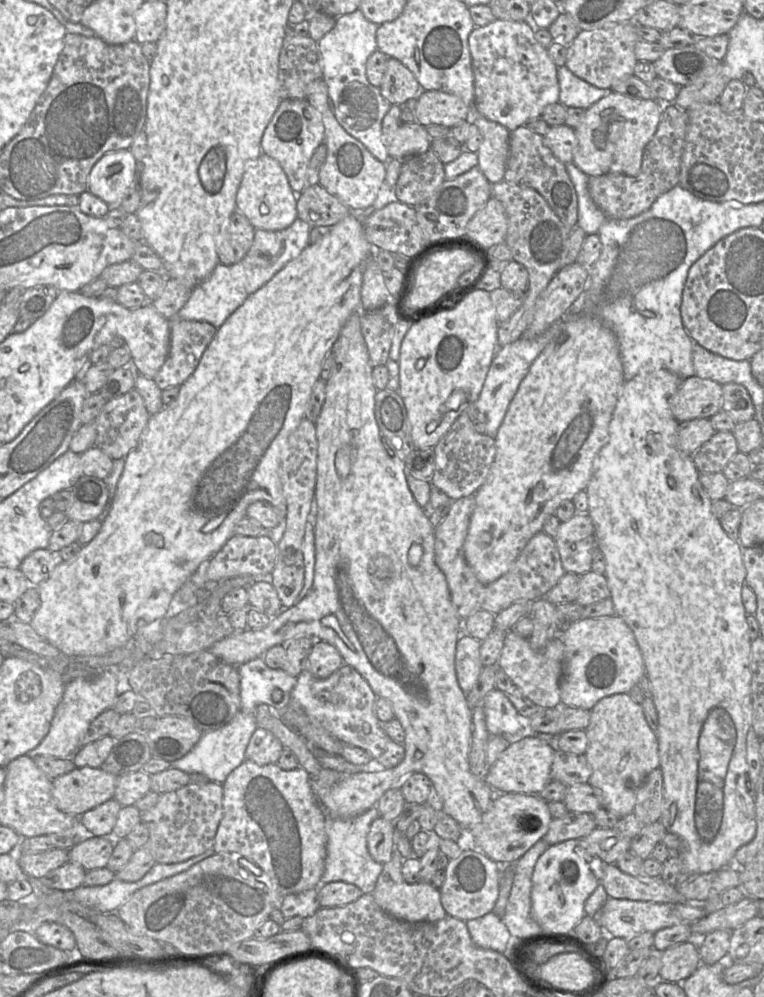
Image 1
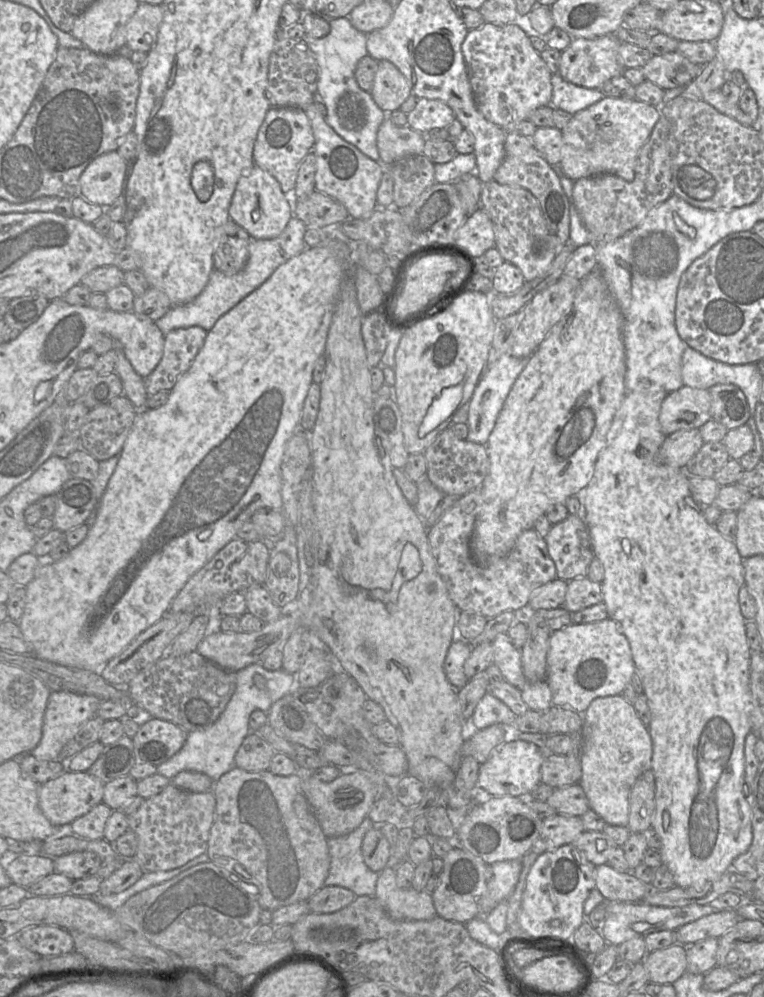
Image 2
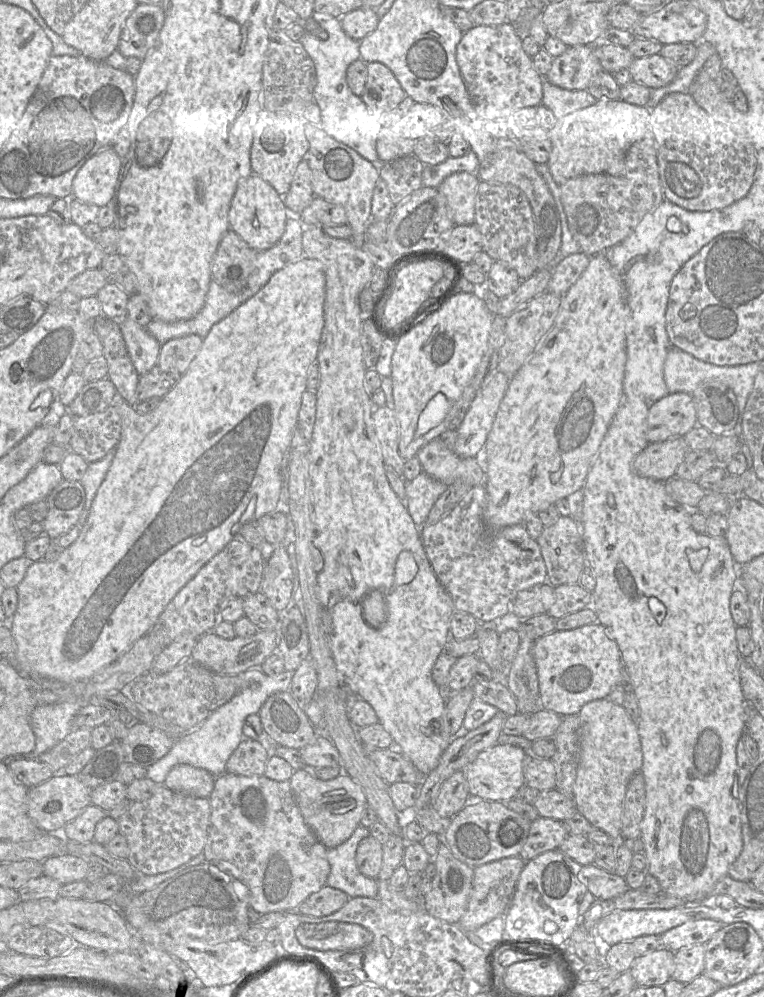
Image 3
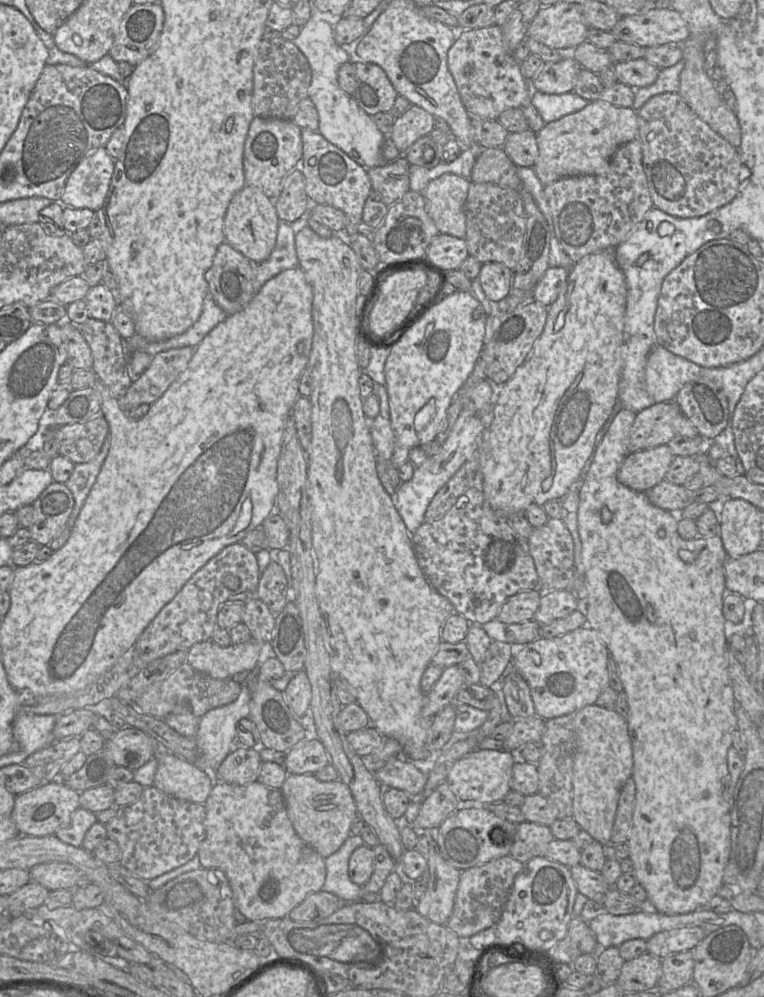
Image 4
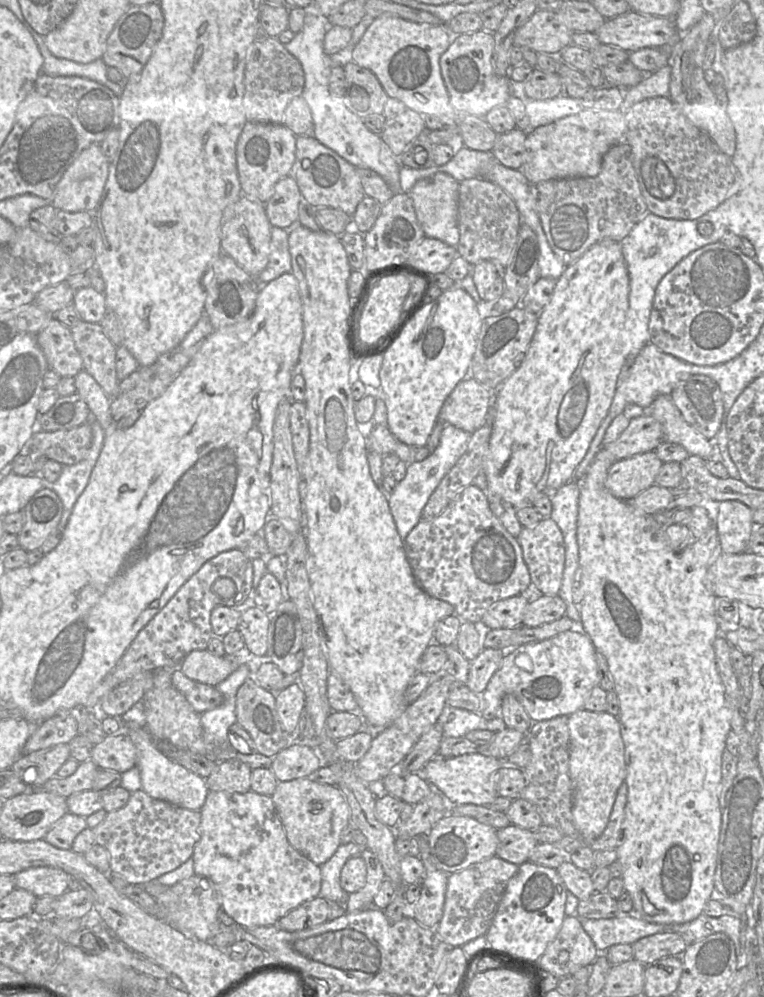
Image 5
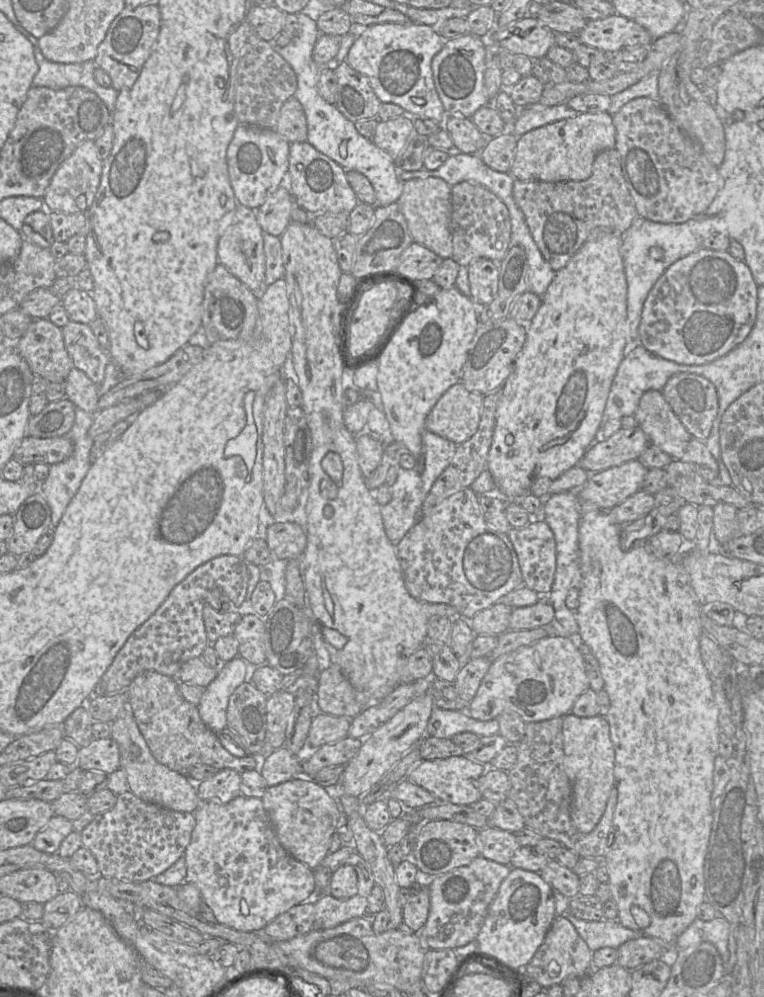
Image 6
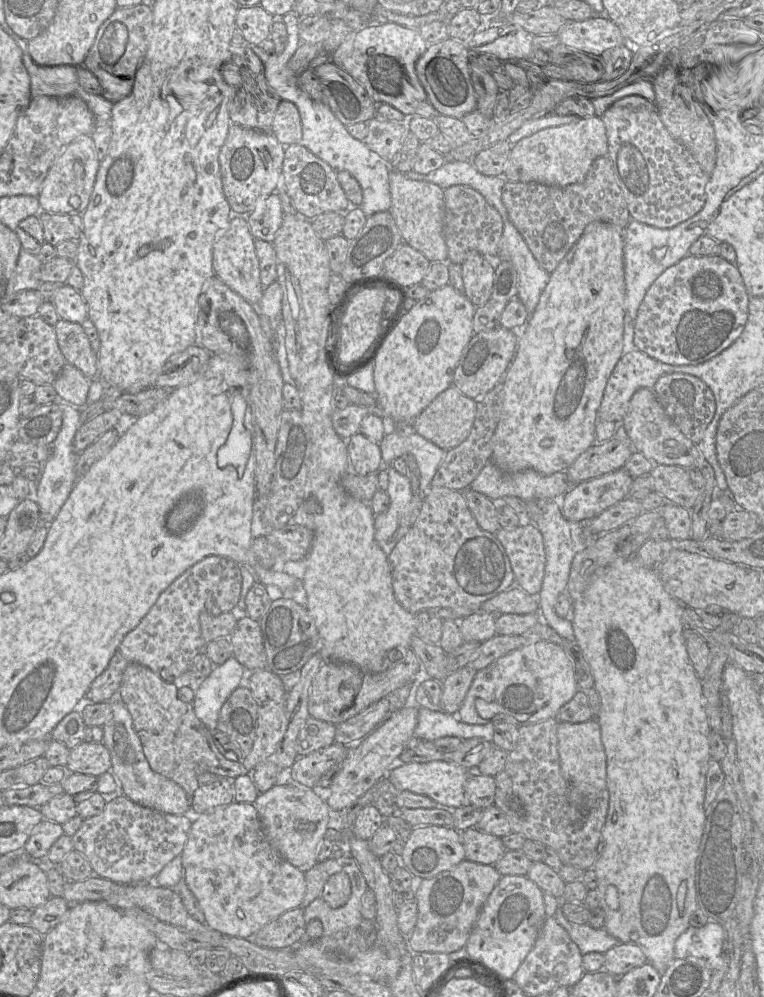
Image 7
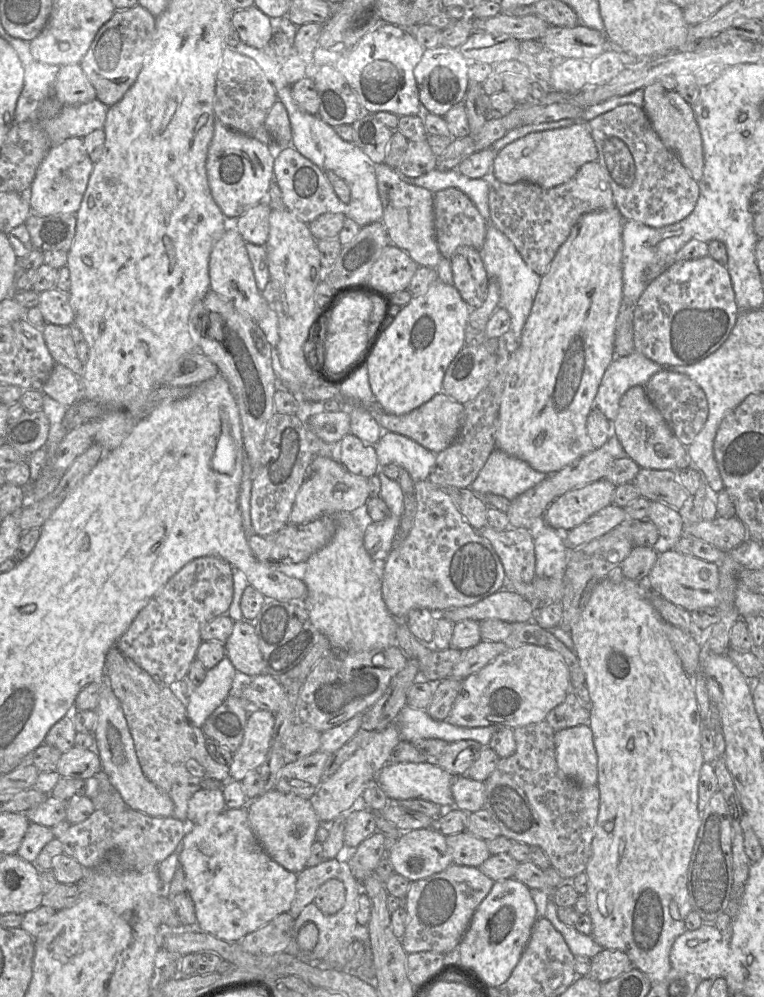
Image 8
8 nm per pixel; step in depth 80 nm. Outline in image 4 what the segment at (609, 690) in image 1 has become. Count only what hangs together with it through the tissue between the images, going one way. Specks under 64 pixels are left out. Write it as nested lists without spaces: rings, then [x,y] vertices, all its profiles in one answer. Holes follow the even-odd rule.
[[[582,627],[575,629],[569,633],[566,633],[565,635],[555,637],[555,638],[538,638],[534,640],[531,643],[528,643],[526,645],[521,646],[513,646],[513,656],[511,658],[510,663],[504,670],[501,678],[505,678],[510,672],[515,671],[517,672],[521,677],[525,679],[525,681],[528,683],[528,686],[530,688],[531,698],[534,704],[536,715],[548,720],[551,718],[556,718],[562,715],[567,714],[575,714],[578,710],[581,708],[594,704],[597,700],[600,693],[606,688],[609,687],[609,670],[608,670],[608,663],[609,663],[609,652],[607,649],[606,644],[602,641],[599,634],[593,630],[590,627]]]

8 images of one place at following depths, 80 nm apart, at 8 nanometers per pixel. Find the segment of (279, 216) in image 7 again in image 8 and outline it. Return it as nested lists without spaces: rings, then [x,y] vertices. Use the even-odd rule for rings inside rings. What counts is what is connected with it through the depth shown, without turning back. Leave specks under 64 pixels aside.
[[[262,202],[233,222],[234,227],[246,243],[264,246],[269,235],[269,216],[272,209]]]

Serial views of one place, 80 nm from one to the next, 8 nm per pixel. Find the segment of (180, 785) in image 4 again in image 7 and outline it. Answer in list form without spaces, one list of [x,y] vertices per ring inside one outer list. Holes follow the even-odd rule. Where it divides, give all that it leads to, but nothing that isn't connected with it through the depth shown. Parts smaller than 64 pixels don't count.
[[[114,698],[111,719],[102,726],[102,743],[111,756],[111,771],[119,782],[122,794],[147,808],[173,815],[191,815],[191,797],[173,780],[153,771],[144,755],[141,741],[133,727],[132,716],[125,704]]]

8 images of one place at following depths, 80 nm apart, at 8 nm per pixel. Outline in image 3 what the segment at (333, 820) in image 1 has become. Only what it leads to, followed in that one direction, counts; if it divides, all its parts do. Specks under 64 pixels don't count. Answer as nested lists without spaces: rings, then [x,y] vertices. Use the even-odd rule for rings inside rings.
[[[359,825],[349,839],[327,851],[330,873],[326,885],[345,892],[350,898],[378,897],[377,879],[363,875],[355,858],[359,843],[368,835],[369,829]]]

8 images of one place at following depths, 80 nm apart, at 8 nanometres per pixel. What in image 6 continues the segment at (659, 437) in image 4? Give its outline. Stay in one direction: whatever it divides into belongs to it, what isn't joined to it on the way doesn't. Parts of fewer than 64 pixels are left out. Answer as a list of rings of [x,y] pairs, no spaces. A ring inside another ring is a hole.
[[[639,426],[620,428],[611,437],[591,445],[577,466],[590,474],[619,466],[638,457],[650,442]]]

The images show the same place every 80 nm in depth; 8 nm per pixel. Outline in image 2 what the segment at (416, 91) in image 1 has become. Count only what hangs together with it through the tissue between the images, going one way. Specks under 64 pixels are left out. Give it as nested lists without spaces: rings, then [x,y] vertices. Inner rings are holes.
[[[380,60],[370,94],[384,112],[398,110],[413,93],[411,82],[390,61]]]

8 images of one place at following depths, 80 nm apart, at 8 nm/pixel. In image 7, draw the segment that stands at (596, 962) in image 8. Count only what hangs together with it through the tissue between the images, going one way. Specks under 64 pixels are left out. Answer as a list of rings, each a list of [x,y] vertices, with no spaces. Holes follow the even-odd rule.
[[[619,943],[604,953],[604,963],[600,971],[620,977],[648,962],[642,949],[634,943]]]

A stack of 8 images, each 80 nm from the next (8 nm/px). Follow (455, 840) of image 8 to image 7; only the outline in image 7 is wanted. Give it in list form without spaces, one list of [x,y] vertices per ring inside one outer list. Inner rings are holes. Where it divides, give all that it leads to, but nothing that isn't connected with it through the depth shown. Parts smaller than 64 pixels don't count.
[[[476,827],[462,831],[460,838],[465,851],[465,859],[469,861],[494,865],[507,851],[502,837],[485,833]]]

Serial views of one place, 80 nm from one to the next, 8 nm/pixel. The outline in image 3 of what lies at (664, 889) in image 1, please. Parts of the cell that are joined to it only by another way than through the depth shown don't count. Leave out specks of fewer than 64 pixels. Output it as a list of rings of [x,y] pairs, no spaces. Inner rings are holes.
[[[593,864],[581,867],[579,880],[595,898],[600,900],[617,897],[630,889],[624,877],[605,871]]]

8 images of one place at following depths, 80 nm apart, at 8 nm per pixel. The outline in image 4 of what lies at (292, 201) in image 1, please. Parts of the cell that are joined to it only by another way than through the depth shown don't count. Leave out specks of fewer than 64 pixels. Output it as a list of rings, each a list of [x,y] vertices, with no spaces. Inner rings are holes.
[[[244,186],[230,201],[224,217],[225,242],[255,263],[265,261],[276,245],[280,224],[274,200],[259,188]]]

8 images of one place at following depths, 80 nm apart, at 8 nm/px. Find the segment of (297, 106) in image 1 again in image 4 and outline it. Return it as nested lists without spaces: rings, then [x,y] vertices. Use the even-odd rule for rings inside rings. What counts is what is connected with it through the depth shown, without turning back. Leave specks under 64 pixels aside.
[[[255,117],[244,145],[245,184],[259,188],[268,198],[279,197],[284,180],[295,169],[303,154],[302,129],[292,120]]]

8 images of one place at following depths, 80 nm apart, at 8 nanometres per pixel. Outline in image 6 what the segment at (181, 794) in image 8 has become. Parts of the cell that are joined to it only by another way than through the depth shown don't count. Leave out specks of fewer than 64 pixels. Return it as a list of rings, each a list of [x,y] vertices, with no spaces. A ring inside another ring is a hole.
[[[146,671],[134,678],[127,693],[135,721],[152,755],[169,769],[189,777],[190,769],[197,764],[210,765],[217,770],[232,769],[240,774],[260,765],[259,757],[236,757],[221,745],[215,732],[202,721],[197,706],[180,694],[174,677]]]

